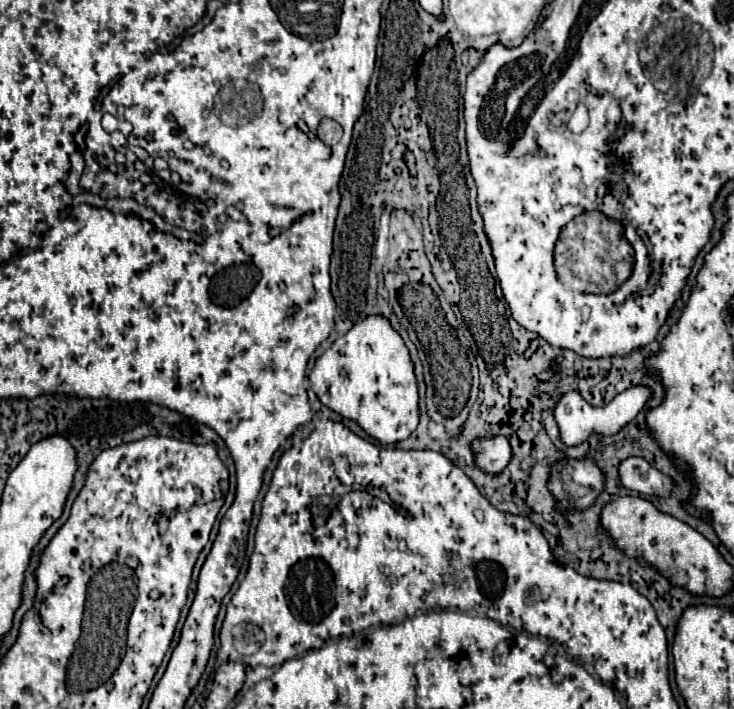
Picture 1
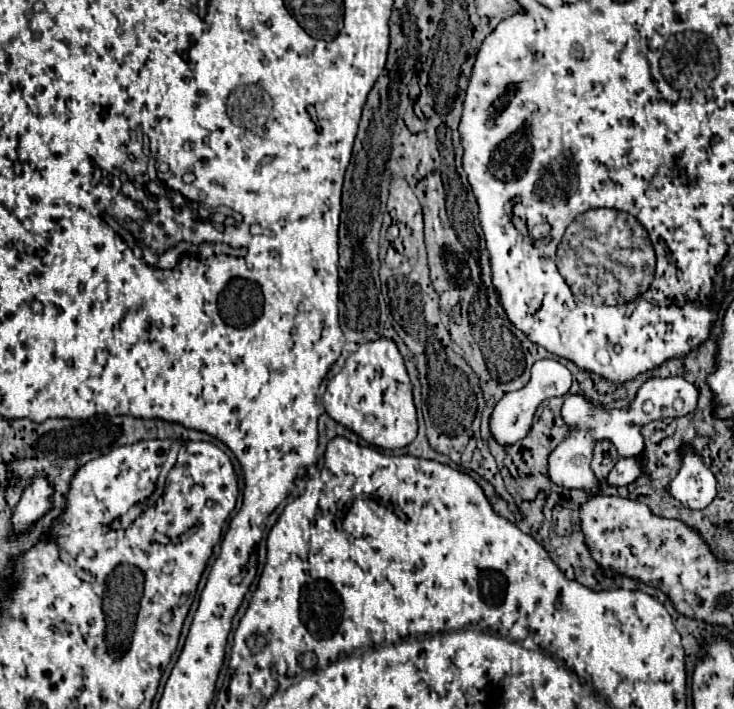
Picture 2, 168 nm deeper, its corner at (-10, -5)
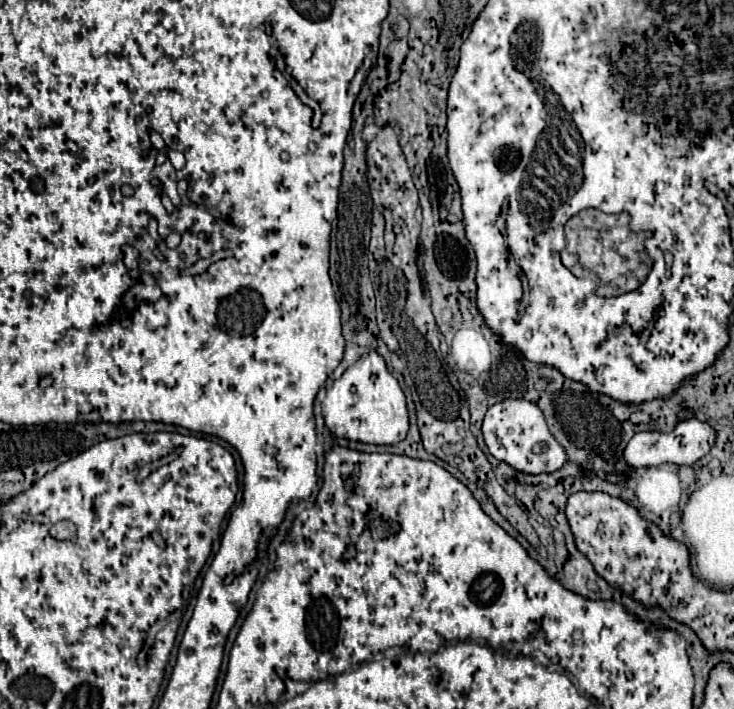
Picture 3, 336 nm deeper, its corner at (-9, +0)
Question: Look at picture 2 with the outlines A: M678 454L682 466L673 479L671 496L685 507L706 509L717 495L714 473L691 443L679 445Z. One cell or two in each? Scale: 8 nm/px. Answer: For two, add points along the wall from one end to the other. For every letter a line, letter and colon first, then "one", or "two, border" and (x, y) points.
A: one

